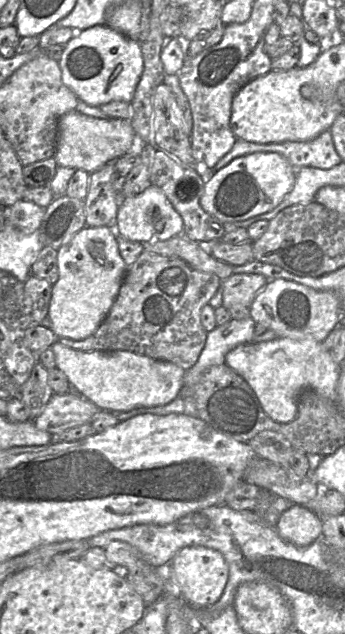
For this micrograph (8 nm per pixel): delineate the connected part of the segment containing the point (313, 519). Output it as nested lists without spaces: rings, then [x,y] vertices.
[[[299,504],[282,513],[276,529],[281,538],[300,547],[308,546],[322,537],[320,516]]]

